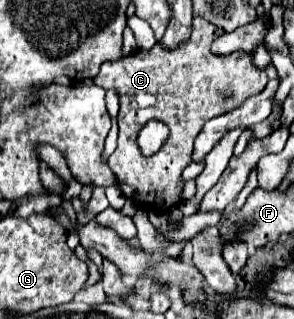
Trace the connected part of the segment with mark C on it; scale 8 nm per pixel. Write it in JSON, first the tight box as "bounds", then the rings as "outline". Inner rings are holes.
{"bounds":[94,17,268,211],"outline":[[[194,17],[190,41],[176,51],[164,51],[152,47],[148,51],[138,49],[126,59],[114,63],[102,63],[94,83],[102,89],[114,89],[120,97],[118,113],[118,147],[108,159],[108,167],[116,177],[116,185],[126,199],[136,203],[144,211],[170,211],[182,201],[182,171],[192,161],[194,139],[202,131],[204,123],[212,117],[224,115],[240,107],[248,97],[258,95],[268,77],[254,65],[254,57],[248,51],[232,51],[230,55],[214,55],[210,43],[224,31],[214,27],[202,17]],[[224,91],[232,91],[232,97],[222,97]],[[158,119],[170,127],[170,143],[146,159],[138,151],[138,133],[142,127]]]}

